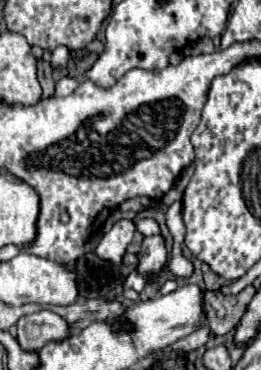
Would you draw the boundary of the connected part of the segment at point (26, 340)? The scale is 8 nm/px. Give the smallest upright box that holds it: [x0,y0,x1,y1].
[18,310,68,352]

